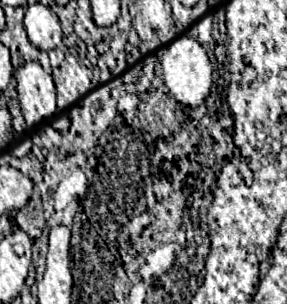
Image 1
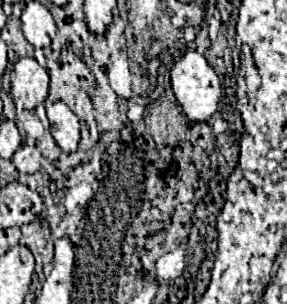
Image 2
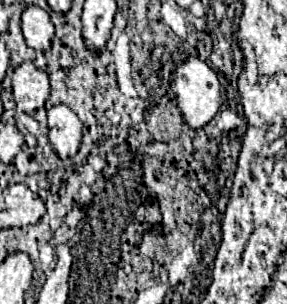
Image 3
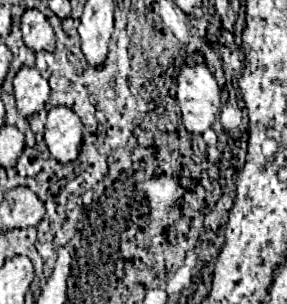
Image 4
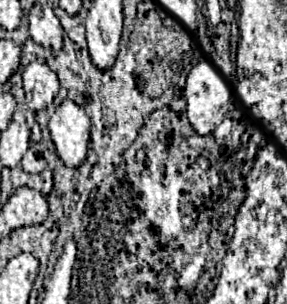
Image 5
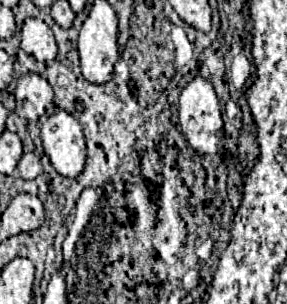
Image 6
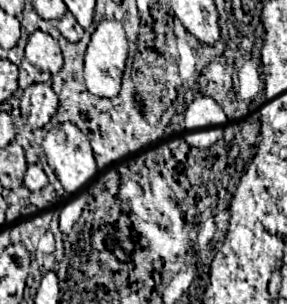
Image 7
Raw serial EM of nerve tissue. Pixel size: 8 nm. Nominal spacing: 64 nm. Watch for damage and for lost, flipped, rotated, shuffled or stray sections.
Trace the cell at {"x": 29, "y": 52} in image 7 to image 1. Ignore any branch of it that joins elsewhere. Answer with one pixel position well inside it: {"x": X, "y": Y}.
{"x": 44, "y": 29}

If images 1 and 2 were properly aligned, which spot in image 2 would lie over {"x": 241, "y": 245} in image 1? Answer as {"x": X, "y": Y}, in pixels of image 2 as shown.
{"x": 245, "y": 252}

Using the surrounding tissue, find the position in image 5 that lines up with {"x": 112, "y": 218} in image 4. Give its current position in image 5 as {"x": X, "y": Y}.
{"x": 118, "y": 212}

